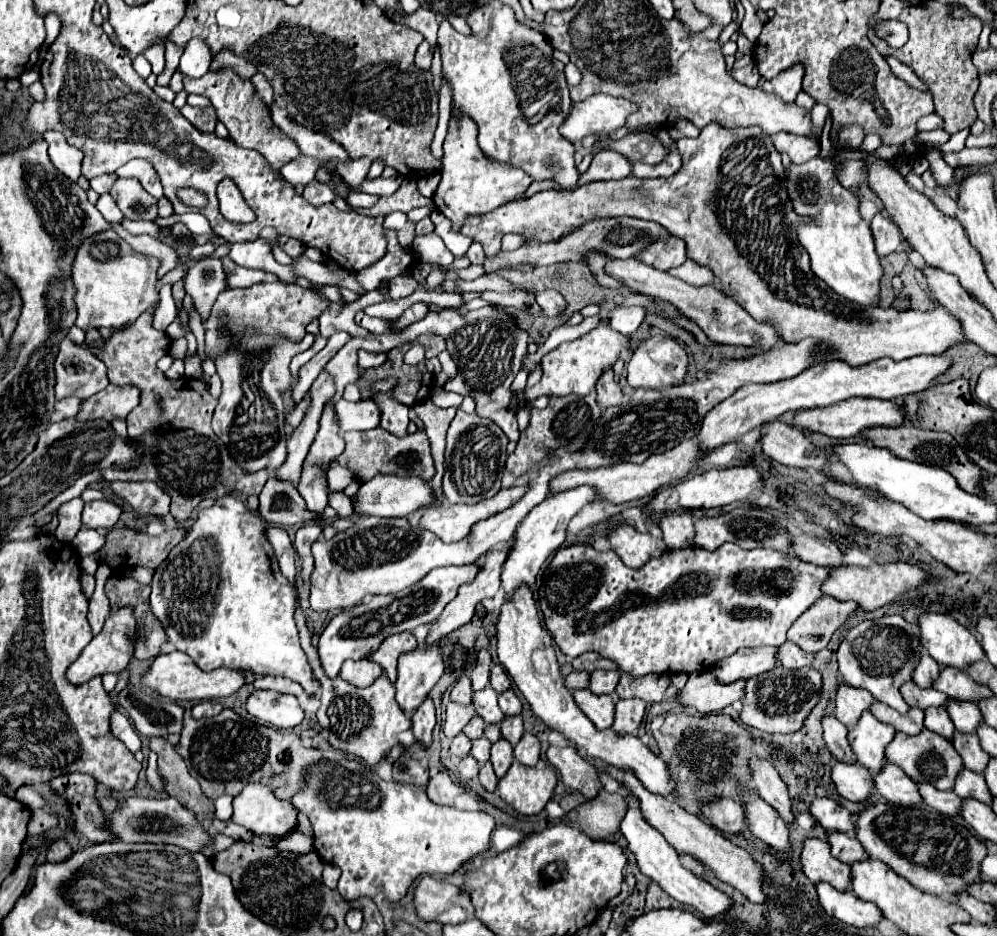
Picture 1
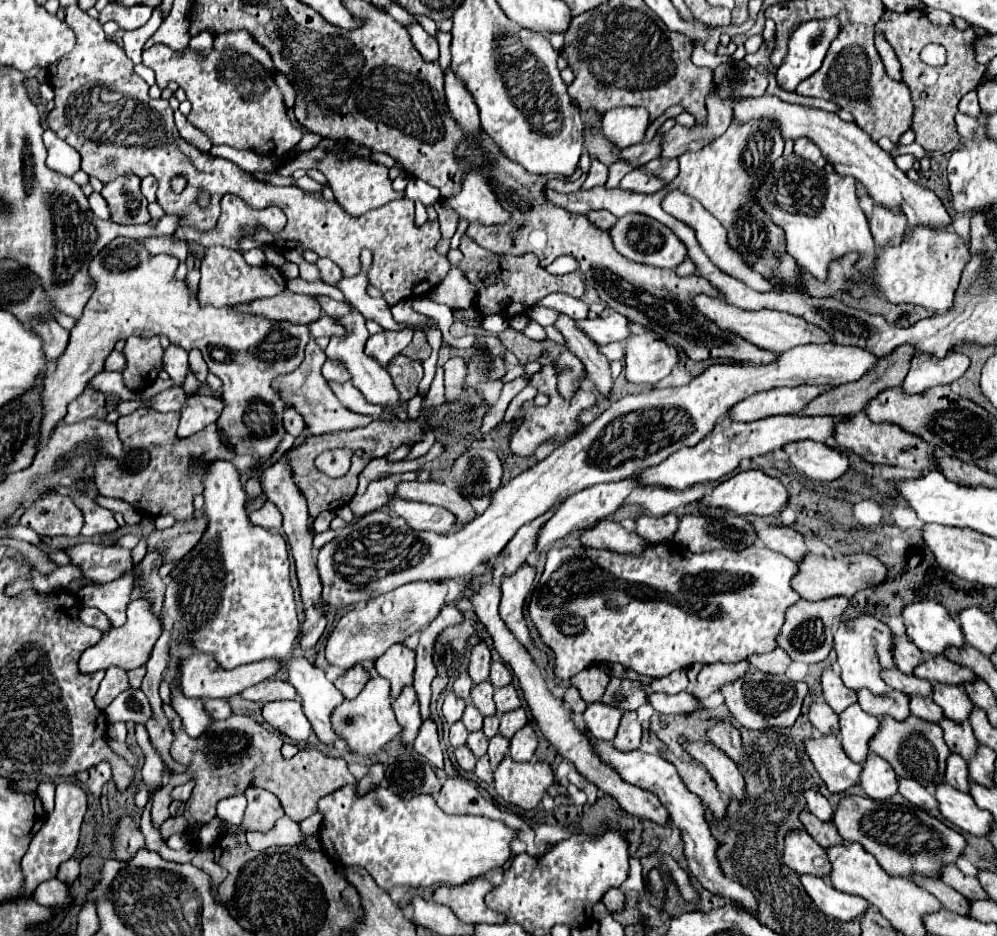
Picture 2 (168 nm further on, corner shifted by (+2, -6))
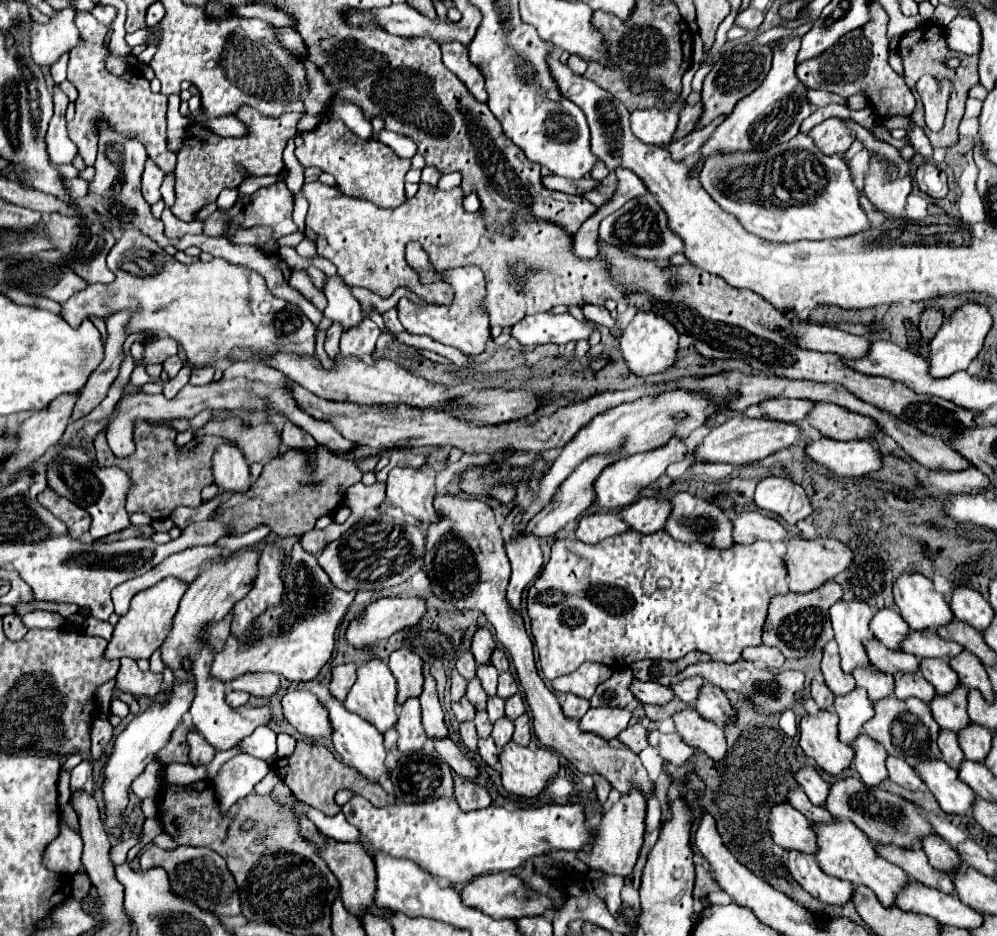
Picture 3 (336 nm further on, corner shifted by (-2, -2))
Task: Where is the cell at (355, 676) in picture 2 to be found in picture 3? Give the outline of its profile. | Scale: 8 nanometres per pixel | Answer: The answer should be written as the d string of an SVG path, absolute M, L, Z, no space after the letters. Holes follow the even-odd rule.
M344 663L344 665L338 665L332 669L332 681L330 681L330 691L336 699L344 701L350 687L354 685L356 681L356 669L358 665L356 663Z

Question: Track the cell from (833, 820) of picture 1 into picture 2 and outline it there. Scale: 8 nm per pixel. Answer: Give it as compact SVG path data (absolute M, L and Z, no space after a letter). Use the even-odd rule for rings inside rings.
M808 789L804 793L804 797L806 797L806 807L812 815L816 815L822 821L832 821L832 807L830 807L830 803L824 795L820 795L818 791Z

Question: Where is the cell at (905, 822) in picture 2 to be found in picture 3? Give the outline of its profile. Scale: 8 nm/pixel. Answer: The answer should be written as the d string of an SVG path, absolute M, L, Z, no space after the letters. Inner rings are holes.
M846 777L832 785L830 795L826 799L826 809L836 819L852 821L860 831L868 835L874 845L896 845L904 849L920 847L922 839L934 835L932 825L922 817L920 805L912 803L900 795L888 793L880 787L866 787L860 779Z

